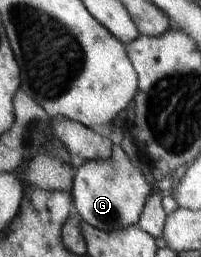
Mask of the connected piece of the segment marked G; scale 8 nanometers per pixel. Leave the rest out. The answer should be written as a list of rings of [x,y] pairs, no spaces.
[[[114,145],[110,159],[85,161],[74,169],[71,199],[82,221],[105,232],[115,232],[136,226],[148,196],[155,186],[148,183],[142,170],[134,165],[128,155]]]

